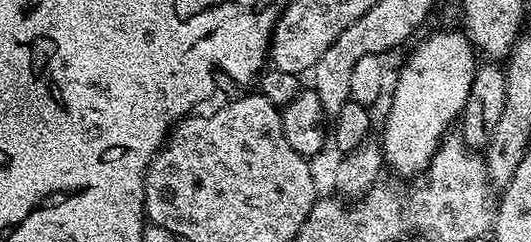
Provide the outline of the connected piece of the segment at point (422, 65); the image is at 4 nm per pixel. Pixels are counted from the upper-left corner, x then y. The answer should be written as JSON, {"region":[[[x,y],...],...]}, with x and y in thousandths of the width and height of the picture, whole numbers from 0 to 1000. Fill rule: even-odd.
{"region":[[[817,128],[804,161],[785,165],[787,198],[765,244],[765,264],[750,293],[750,331],[740,331],[734,393],[734,446],[727,459],[727,512],[719,525],[716,587],[719,649],[729,694],[750,723],[787,731],[800,711],[804,682],[825,624],[825,595],[840,570],[847,525],[864,504],[881,384],[889,368],[893,289],[902,277],[902,248],[893,248],[896,198],[885,169],[883,140],[863,128]]]}

